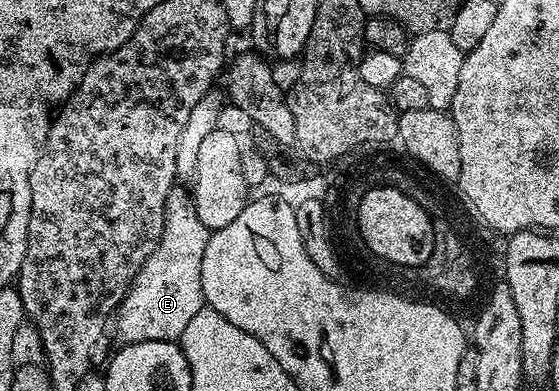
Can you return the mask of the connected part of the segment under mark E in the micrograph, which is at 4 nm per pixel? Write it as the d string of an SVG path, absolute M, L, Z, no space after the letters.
M174 186L173 192L167 197L165 224L159 245L139 269L139 273L129 287L129 292L125 294L120 307L115 312L115 331L116 334L118 331L122 335L125 343L180 340L183 329L187 329L191 317L195 317L195 313L199 313L202 307L206 306L201 270L203 253L207 249L210 234L207 225L199 221L199 213L195 213L192 194L184 186Z

